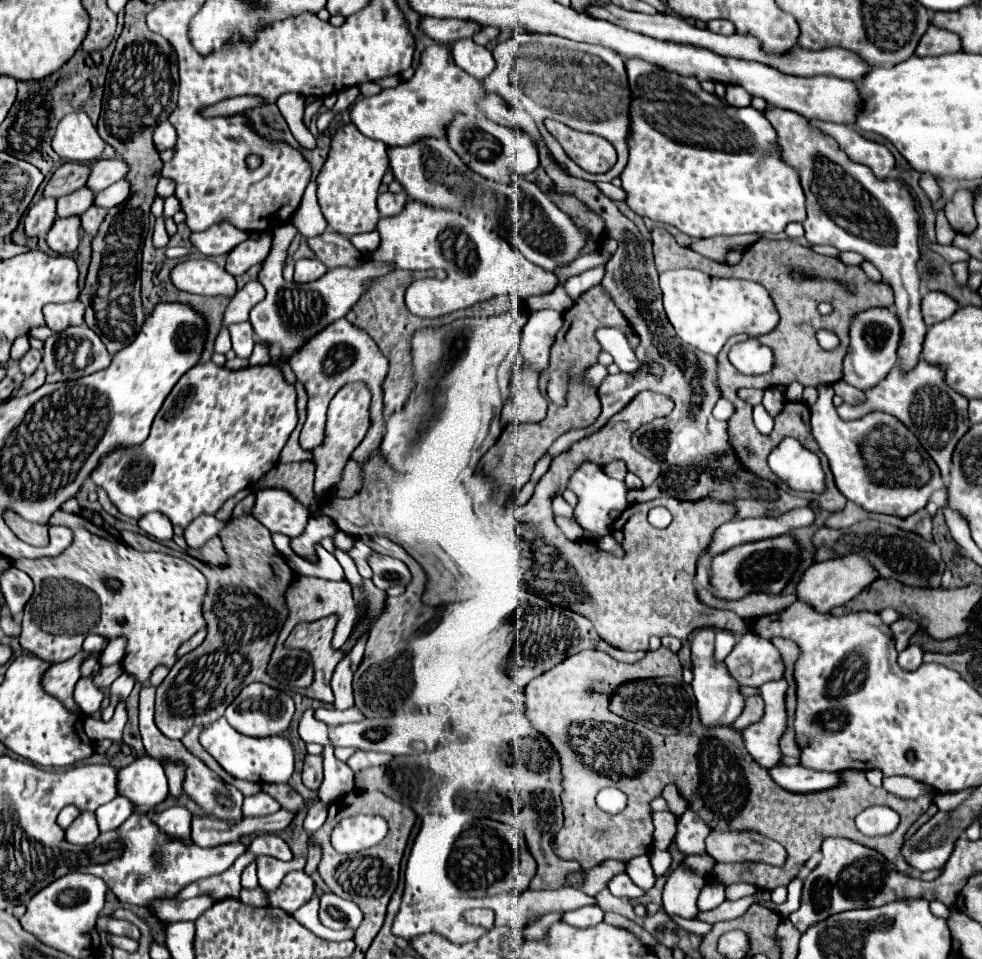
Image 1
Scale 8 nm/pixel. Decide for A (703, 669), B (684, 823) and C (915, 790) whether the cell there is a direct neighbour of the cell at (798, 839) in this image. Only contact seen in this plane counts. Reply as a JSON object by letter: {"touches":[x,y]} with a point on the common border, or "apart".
{"A":{"touches":[720,725]},"B":{"touches":[700,818]},"C":{"touches":[903,797]}}

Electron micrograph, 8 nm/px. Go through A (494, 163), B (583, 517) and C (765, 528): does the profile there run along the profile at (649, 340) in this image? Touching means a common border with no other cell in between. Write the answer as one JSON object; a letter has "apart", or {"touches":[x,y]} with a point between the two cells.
{"A":{"touches":[538,156]},"B":{"touches":[626,498]},"C":{"touches":[770,516]}}

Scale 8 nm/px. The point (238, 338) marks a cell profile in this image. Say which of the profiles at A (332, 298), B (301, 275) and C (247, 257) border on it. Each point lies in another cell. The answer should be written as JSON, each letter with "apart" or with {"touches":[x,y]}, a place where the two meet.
{"A":{"touches":[252,329]},"B":"apart","C":"apart"}

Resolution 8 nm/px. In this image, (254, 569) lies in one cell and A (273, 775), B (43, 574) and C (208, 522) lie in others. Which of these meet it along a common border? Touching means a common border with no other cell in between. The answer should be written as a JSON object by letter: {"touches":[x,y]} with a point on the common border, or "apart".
{"A":{"touches":[214,720]},"B":{"touches":[203,599]},"C":{"touches":[222,529]}}

